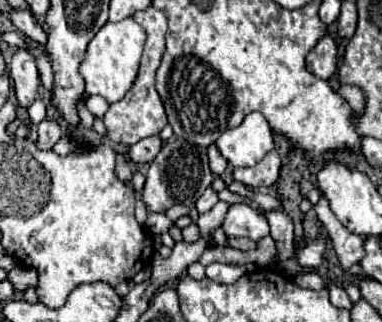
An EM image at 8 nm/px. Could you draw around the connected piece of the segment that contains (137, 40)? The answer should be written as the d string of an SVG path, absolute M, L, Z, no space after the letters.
M131 17L117 21L117 23L105 23L99 33L91 39L87 47L87 55L81 61L79 73L85 79L87 93L91 95L101 95L107 101L119 101L133 85L145 45L145 29L137 25Z

